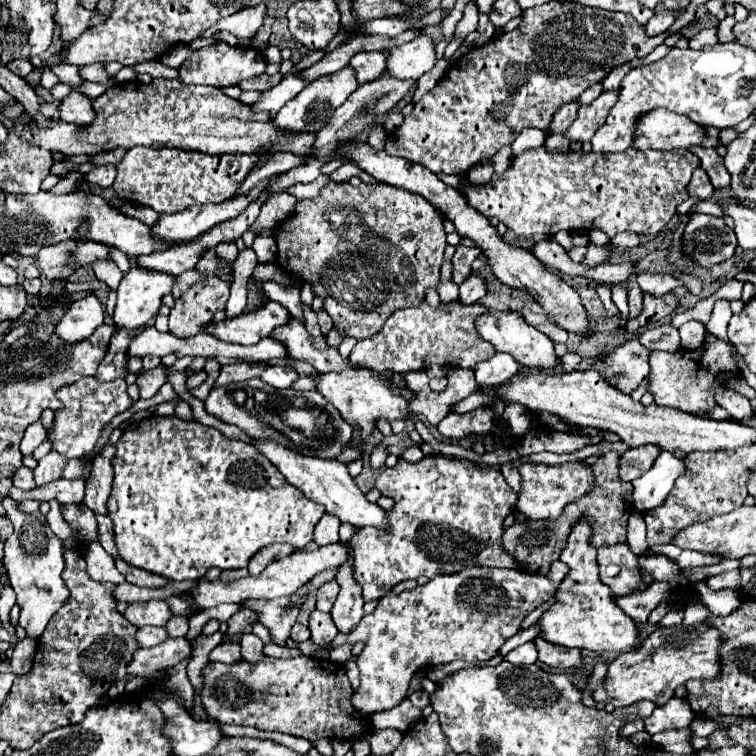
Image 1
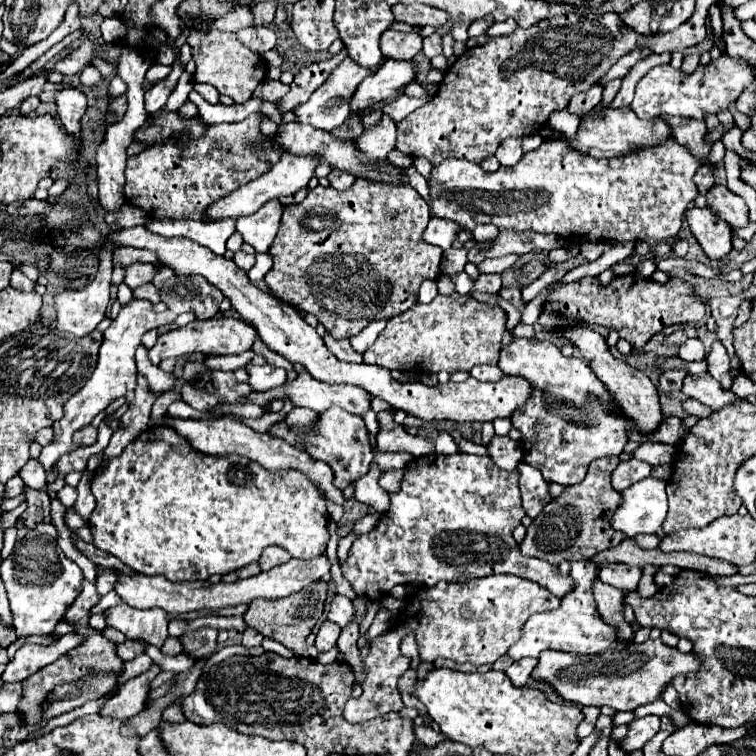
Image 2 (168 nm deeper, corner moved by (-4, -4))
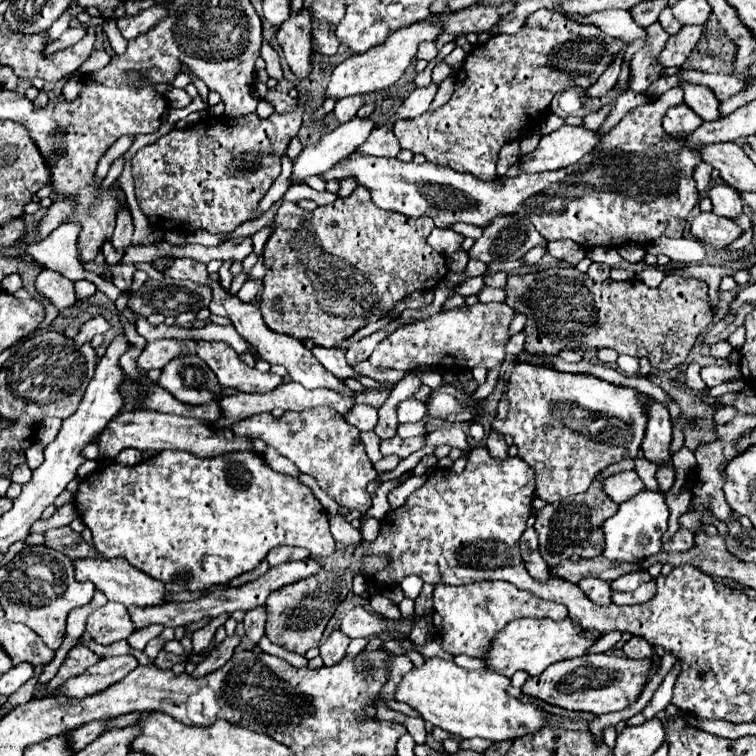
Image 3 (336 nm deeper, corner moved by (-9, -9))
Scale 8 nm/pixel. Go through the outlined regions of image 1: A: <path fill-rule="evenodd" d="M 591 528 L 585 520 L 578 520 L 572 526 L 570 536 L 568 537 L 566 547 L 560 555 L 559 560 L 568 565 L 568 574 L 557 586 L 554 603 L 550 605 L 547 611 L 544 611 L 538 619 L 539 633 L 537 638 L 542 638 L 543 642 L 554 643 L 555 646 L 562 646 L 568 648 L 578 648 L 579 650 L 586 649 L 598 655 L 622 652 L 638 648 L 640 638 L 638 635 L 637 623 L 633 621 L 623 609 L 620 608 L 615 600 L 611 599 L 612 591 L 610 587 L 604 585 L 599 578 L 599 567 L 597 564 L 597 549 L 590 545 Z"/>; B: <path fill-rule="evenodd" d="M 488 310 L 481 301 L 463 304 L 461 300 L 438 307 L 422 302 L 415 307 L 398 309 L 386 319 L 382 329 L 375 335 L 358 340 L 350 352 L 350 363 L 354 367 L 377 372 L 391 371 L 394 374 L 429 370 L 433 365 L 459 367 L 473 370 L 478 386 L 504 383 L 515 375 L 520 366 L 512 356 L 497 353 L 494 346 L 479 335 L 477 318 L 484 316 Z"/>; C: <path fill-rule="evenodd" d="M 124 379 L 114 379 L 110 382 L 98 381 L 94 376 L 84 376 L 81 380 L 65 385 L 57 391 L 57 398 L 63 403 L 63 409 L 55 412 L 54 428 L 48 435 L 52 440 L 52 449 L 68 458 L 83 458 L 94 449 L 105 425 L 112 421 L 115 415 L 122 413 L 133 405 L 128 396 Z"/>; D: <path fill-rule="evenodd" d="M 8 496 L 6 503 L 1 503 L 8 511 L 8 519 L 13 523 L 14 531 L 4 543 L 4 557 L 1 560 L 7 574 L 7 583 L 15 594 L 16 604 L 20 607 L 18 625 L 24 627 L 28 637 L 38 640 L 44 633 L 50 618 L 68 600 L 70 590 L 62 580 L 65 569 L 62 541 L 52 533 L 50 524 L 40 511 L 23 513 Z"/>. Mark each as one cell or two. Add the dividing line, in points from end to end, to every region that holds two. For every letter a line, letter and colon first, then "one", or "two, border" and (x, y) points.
A: one
B: two, border (496, 352), (490, 358), (479, 362), (473, 369)
C: one
D: one

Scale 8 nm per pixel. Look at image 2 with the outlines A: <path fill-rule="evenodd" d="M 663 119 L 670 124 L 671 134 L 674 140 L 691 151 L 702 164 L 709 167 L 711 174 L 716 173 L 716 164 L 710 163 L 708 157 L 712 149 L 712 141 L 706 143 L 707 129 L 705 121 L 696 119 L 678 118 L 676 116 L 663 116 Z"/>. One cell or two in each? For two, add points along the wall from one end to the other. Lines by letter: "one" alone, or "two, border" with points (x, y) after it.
A: one

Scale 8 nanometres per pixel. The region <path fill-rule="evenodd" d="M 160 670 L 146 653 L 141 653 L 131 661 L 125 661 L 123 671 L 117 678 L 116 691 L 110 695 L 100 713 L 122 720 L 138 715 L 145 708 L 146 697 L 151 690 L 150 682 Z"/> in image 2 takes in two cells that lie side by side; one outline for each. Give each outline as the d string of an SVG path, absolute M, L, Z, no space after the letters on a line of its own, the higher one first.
M141 653L131 661L125 661L123 671L120 673L120 677L117 678L116 688L122 687L123 683L130 682L130 679L146 673L153 664L155 664L154 661L146 653Z
M153 664L146 673L130 679L130 682L123 683L122 687L116 688L115 693L110 695L100 713L109 718L122 720L129 720L138 715L145 708L148 691L151 690L150 682L161 672L160 670L156 664Z

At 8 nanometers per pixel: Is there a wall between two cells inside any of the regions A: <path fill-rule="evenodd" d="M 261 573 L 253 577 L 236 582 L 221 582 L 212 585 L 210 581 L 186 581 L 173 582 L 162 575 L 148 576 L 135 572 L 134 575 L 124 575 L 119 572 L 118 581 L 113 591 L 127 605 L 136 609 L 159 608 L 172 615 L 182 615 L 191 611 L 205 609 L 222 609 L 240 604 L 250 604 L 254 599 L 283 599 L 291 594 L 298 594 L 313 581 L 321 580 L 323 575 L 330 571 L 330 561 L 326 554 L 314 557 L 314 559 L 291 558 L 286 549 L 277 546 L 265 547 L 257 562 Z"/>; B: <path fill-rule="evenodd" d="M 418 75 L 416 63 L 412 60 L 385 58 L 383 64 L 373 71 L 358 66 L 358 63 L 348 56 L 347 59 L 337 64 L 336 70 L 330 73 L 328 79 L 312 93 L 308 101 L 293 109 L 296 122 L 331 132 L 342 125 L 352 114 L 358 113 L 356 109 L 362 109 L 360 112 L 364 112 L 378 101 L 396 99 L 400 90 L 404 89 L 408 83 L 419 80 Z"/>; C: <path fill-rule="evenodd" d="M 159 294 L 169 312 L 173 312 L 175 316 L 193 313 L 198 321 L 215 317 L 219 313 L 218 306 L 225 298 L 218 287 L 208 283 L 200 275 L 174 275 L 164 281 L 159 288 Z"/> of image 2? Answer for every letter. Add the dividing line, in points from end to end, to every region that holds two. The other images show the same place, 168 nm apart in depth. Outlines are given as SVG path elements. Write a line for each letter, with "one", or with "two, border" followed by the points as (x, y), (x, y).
A: two, border (291, 558), (268, 570), (261, 571)
B: two, border (373, 71), (353, 92), (349, 102), (350, 110), (353, 113)
C: one

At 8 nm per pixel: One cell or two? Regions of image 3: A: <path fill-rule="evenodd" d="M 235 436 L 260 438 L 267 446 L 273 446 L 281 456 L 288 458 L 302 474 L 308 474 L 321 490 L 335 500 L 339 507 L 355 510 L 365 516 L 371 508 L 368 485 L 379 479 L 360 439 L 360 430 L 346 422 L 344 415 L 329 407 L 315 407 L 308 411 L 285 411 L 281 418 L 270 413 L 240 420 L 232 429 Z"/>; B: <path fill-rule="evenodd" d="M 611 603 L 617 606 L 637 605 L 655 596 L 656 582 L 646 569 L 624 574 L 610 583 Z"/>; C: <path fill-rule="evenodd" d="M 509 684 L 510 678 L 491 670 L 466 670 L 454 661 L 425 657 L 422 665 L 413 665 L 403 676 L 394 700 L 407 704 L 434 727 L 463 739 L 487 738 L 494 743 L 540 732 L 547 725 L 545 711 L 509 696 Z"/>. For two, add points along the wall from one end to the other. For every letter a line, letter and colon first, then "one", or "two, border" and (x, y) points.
A: one
B: two, border (653, 579), (641, 583), (633, 590), (612, 590)
C: one

